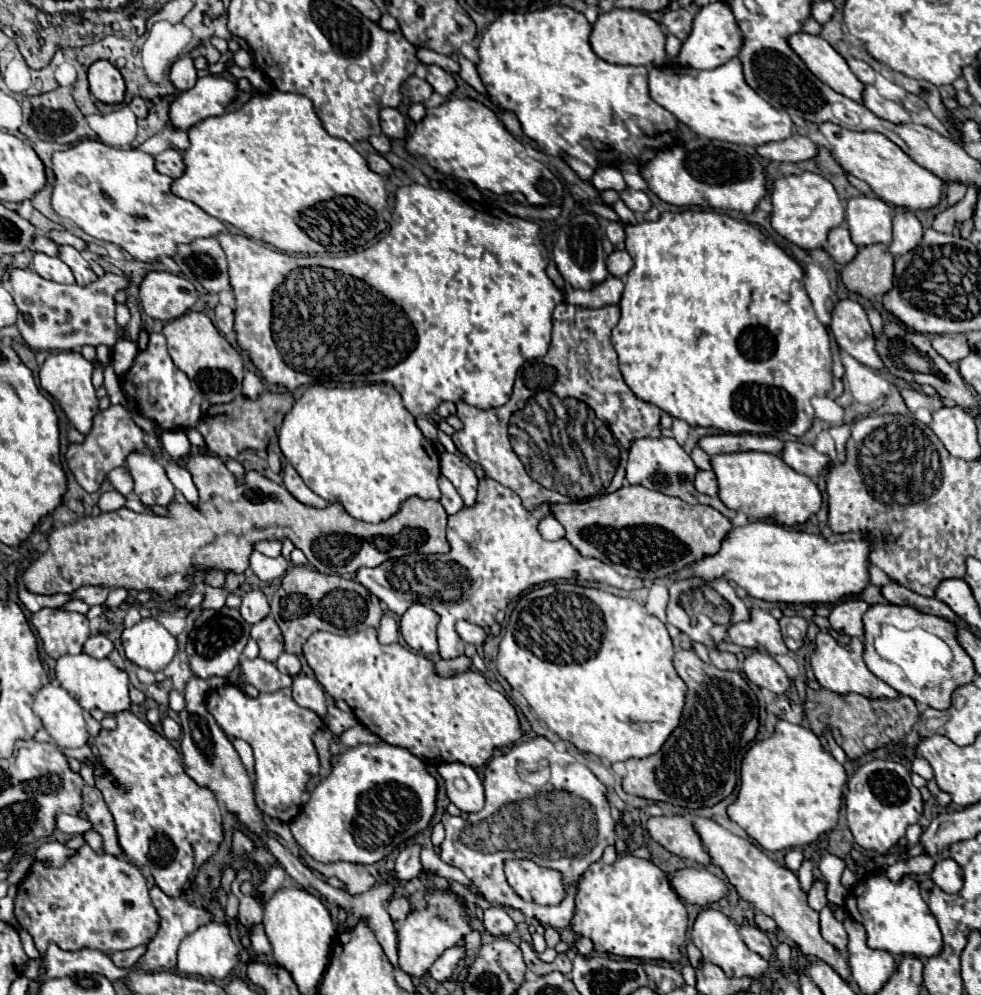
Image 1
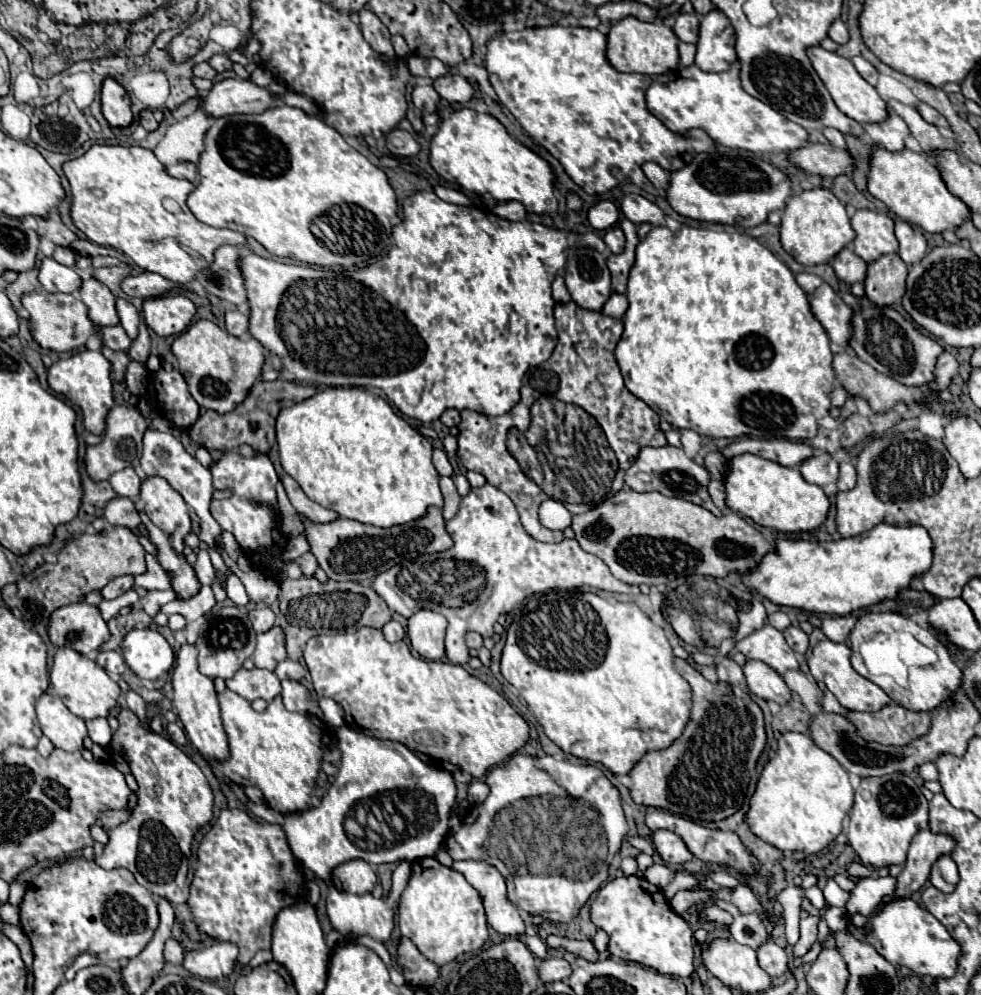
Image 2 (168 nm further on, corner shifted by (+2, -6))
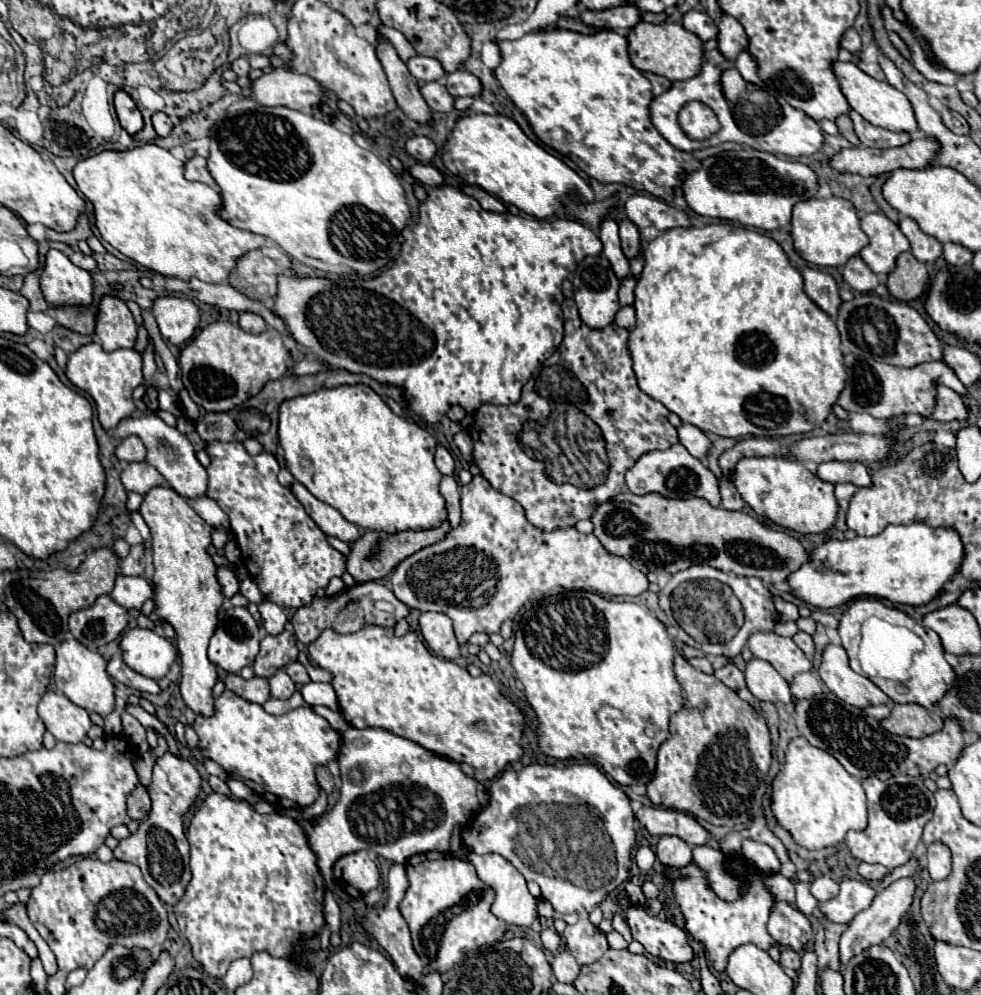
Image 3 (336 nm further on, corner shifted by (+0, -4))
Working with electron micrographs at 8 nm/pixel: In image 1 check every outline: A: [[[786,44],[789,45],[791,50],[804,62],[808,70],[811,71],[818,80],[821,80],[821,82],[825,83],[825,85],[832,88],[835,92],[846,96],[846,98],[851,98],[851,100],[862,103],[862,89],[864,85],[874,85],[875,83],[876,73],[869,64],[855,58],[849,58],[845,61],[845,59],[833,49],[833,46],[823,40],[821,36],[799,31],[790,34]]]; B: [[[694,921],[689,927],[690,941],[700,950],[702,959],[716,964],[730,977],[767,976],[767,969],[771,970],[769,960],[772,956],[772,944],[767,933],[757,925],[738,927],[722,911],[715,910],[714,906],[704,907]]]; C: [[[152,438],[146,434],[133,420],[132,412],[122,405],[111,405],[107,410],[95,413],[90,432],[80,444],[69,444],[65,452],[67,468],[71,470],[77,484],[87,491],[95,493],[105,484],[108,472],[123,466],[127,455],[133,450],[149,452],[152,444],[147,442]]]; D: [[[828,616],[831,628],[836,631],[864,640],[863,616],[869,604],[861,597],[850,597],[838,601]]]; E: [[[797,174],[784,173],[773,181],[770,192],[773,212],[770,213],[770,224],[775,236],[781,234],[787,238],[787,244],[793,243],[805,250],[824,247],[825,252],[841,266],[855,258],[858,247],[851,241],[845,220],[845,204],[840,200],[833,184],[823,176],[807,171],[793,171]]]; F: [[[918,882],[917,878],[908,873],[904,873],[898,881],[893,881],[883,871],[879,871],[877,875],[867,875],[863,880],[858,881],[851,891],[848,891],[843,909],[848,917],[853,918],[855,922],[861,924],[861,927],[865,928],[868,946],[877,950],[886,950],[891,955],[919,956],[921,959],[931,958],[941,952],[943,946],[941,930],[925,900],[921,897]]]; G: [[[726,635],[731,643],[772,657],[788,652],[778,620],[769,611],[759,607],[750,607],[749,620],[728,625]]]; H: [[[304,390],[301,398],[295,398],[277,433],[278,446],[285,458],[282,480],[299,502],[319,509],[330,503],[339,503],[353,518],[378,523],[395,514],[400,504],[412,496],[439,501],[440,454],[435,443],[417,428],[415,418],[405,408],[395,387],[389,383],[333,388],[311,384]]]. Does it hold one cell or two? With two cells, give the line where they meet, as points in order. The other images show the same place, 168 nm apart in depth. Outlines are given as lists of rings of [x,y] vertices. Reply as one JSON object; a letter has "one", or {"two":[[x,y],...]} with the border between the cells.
{"A":{"two":[[846,60],[850,71],[863,85]]},"B":{"two":[[738,927],[737,929],[744,945],[762,955],[768,961]]},"C":"one","D":"one","E":{"two":[[844,224],[833,227],[827,233],[823,245]]},"F":"one","G":"one","H":{"two":[[285,462],[287,461],[292,466],[309,488],[330,502]]}}

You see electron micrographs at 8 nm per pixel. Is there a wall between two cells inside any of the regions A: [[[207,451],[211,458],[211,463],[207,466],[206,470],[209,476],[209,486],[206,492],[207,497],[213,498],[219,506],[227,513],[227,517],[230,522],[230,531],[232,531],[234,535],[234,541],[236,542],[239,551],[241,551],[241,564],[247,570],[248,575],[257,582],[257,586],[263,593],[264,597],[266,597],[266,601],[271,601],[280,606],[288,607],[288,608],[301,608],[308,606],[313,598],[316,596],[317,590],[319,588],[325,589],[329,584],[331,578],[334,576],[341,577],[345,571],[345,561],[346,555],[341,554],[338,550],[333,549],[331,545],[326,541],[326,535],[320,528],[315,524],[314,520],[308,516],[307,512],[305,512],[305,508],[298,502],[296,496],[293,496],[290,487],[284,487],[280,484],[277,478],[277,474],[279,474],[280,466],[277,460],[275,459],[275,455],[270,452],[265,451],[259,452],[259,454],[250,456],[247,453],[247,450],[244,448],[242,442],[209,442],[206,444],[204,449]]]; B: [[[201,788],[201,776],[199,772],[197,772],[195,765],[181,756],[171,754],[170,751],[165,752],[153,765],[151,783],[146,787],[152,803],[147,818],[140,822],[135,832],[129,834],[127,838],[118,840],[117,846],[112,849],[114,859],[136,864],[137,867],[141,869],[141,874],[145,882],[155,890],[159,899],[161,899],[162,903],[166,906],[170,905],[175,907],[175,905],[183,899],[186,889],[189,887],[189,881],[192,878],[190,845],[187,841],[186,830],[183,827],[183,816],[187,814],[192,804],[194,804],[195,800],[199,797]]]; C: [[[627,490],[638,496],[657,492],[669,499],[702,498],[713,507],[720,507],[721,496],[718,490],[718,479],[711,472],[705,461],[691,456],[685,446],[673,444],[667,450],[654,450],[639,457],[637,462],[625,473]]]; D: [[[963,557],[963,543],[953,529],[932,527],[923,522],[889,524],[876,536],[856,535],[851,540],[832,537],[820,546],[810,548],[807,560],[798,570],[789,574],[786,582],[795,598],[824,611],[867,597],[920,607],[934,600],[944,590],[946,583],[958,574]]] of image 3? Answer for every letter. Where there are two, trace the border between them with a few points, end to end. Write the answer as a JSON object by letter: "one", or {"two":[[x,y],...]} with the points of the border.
{"A":"one","B":"one","C":"one","D":"one"}

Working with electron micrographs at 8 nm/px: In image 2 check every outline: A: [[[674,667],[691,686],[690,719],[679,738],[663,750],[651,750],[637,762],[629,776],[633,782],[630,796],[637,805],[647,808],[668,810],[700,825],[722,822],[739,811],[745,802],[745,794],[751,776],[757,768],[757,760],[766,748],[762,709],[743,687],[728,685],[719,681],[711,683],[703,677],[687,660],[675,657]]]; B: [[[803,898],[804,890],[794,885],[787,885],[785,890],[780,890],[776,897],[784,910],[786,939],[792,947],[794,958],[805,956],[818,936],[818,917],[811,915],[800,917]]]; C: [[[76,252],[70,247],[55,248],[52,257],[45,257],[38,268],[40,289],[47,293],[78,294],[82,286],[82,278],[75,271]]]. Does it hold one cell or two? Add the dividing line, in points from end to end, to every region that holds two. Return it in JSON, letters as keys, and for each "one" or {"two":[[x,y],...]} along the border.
{"A":"one","B":{"two":[[801,918],[799,920],[799,937],[791,946]]},"C":{"two":[[51,257],[64,265],[73,267]]}}

